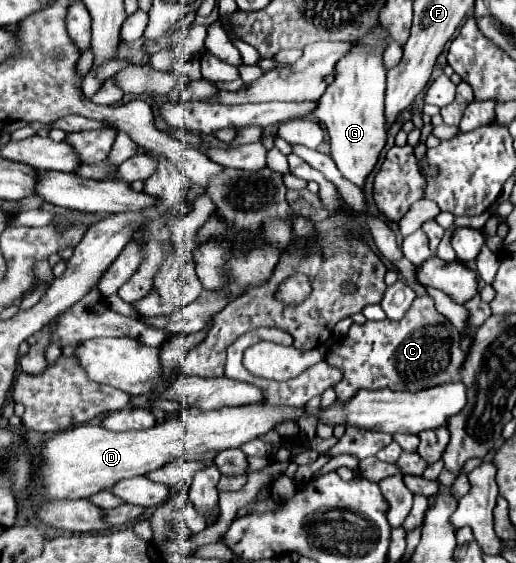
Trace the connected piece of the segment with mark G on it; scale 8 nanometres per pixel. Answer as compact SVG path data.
M379 26L361 38L361 46L337 62L335 82L327 86L319 100L315 116L325 124L331 152L339 172L363 188L367 176L373 172L381 150L385 148L385 68L383 50L387 46L387 32Z

